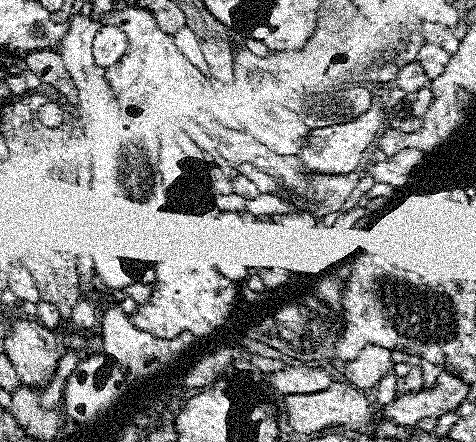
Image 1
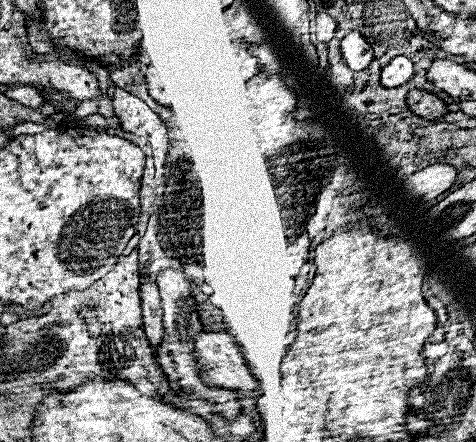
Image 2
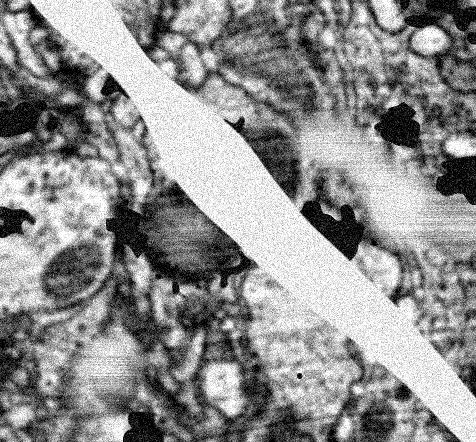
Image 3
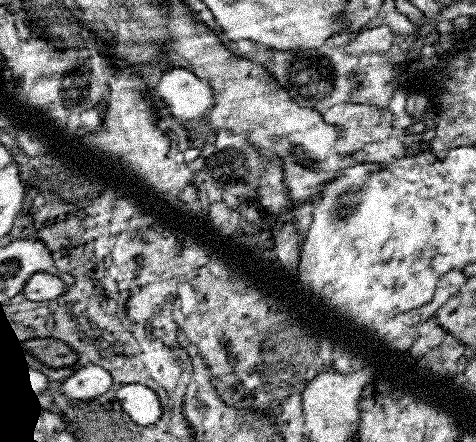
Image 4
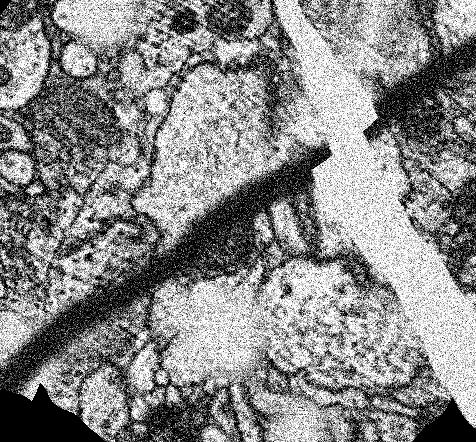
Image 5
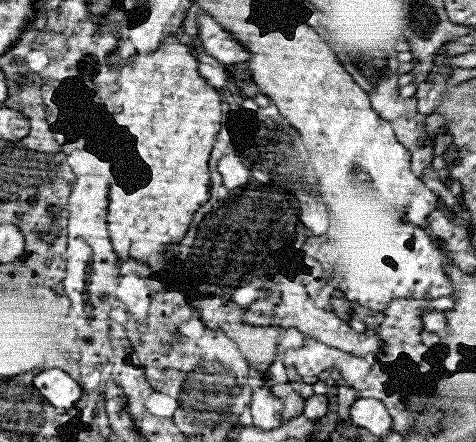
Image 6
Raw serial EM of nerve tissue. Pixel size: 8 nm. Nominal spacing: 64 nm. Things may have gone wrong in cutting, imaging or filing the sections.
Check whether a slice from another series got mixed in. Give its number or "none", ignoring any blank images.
1

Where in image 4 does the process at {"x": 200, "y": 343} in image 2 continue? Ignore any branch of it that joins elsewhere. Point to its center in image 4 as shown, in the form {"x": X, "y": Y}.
{"x": 188, "y": 98}

